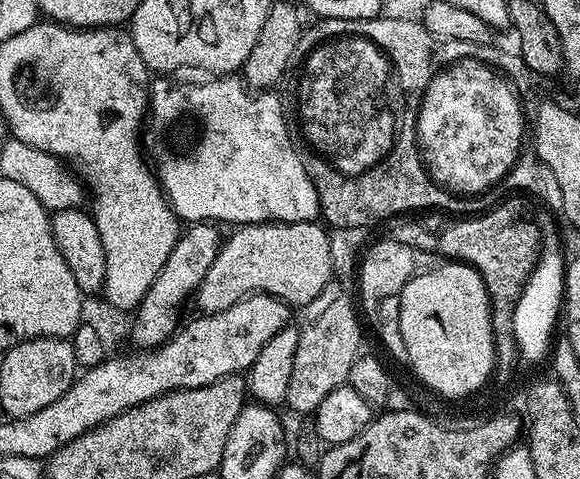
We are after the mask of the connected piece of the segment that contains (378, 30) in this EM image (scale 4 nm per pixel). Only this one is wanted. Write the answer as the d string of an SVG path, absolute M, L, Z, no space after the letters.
M385 16L363 18L362 20L338 20L337 18L316 18L312 23L305 25L300 31L300 39L296 45L297 55L307 56L320 43L339 36L356 35L368 38L384 50L385 56L391 62L395 81L400 81L399 93L403 96L412 96L412 106L419 109L421 98L427 92L428 86L436 74L454 62L464 58L473 58L476 61L487 63L499 71L504 78L513 83L533 80L534 74L523 62L519 53L511 54L497 44L469 44L467 40L446 40L434 36L424 27L420 20L390 19Z

